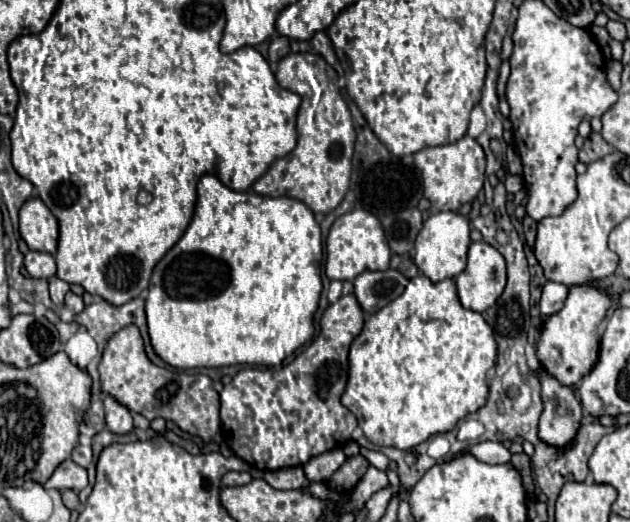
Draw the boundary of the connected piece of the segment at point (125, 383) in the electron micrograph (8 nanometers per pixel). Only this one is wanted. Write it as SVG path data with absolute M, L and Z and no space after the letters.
M134 325L124 327L108 339L98 373L102 391L106 395L118 399L118 403L122 403L126 409L144 415L148 421L162 417L172 421L182 431L200 437L204 443L212 441L212 437L220 431L220 401L210 377L188 375L172 367L156 367L150 363L144 353L140 331Z

